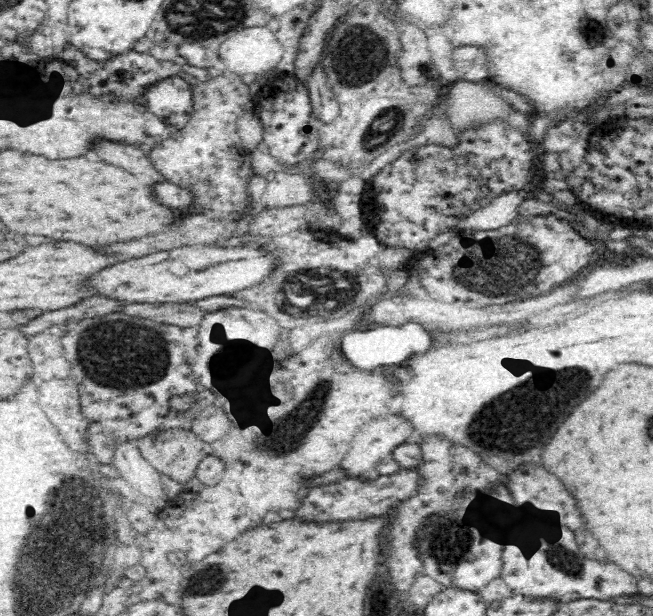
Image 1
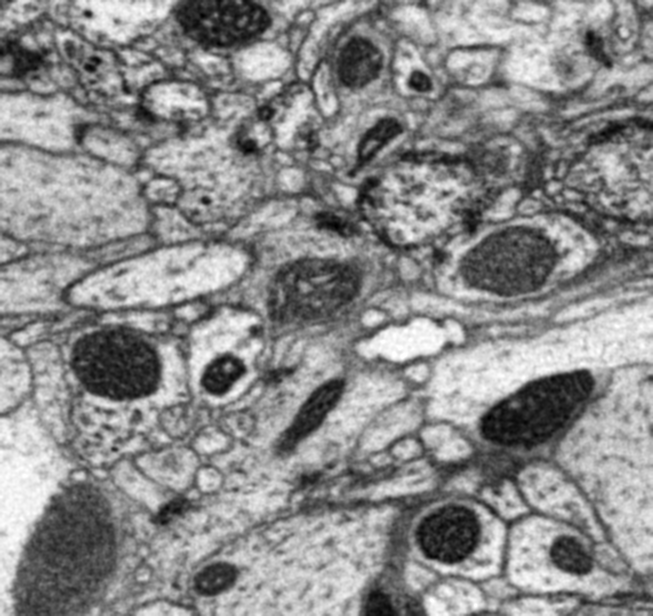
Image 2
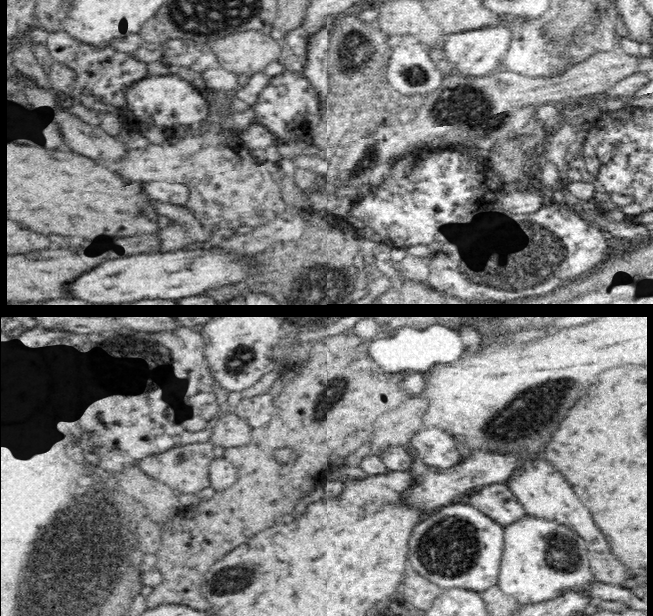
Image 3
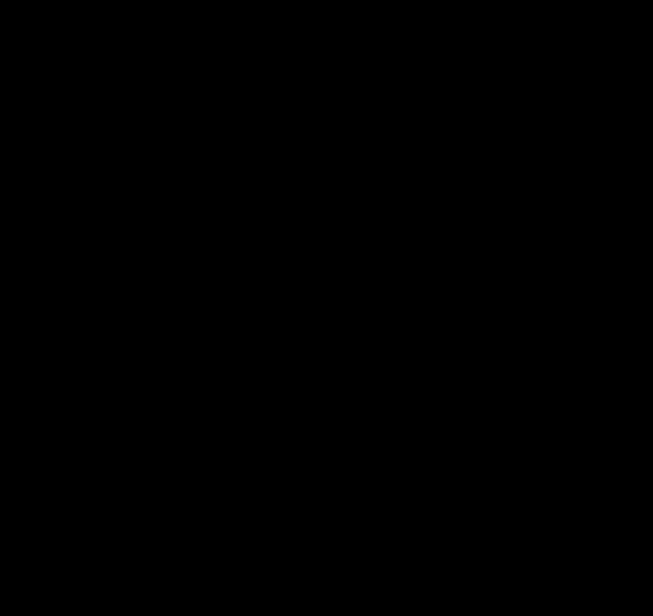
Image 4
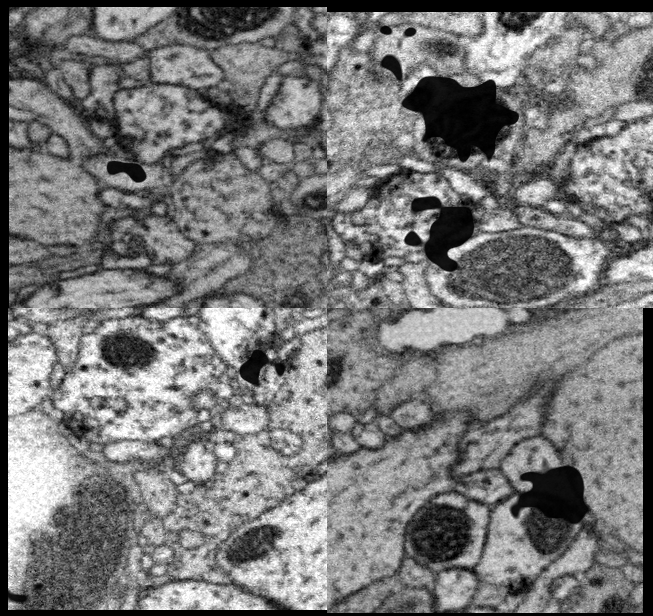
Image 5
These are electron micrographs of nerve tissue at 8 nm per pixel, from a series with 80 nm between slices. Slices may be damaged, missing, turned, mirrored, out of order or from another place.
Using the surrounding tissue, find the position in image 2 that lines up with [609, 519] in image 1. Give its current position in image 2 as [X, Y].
[619, 523]

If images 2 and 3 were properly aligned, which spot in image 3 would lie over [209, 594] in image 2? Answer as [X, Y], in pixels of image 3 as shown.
[217, 599]

